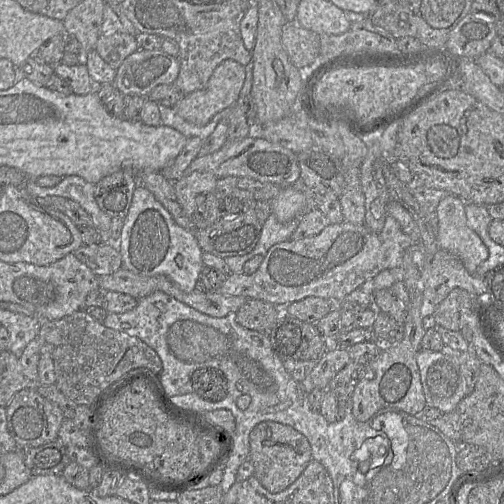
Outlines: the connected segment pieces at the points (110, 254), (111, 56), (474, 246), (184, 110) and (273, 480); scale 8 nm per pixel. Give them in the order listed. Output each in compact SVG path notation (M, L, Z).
M114 243L82 245L72 253L96 276L115 273L122 267L120 251Z
M124 32L102 33L95 46L101 58L115 70L138 49L135 36Z
M447 195L436 208L438 248L457 256L466 270L474 274L489 255L479 235L467 225L465 202Z
M226 59L215 68L202 89L184 95L173 107L184 120L204 126L215 114L236 103L244 80L244 66Z
M261 422L250 433L250 462L254 467L254 477L271 493L279 493L294 483L312 460L311 446L304 435L293 427L277 422Z

